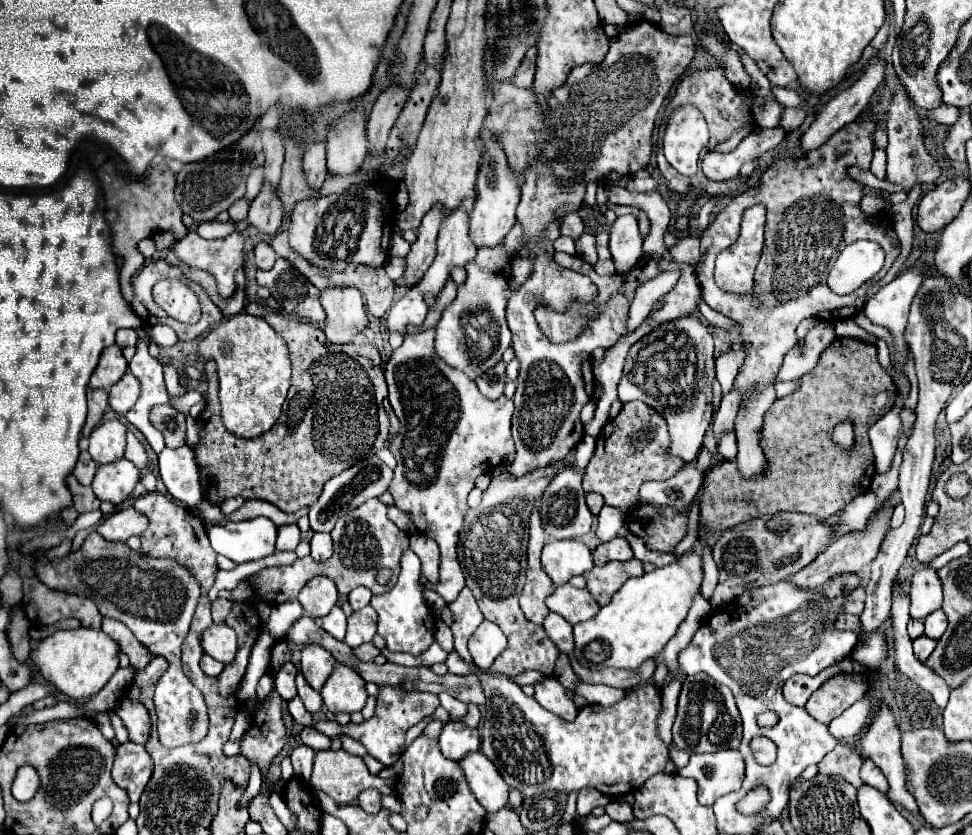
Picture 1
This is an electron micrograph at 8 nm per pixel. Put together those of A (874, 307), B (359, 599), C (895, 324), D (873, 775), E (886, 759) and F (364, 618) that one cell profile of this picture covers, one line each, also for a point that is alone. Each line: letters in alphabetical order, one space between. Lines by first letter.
A C
B
D
E
F

